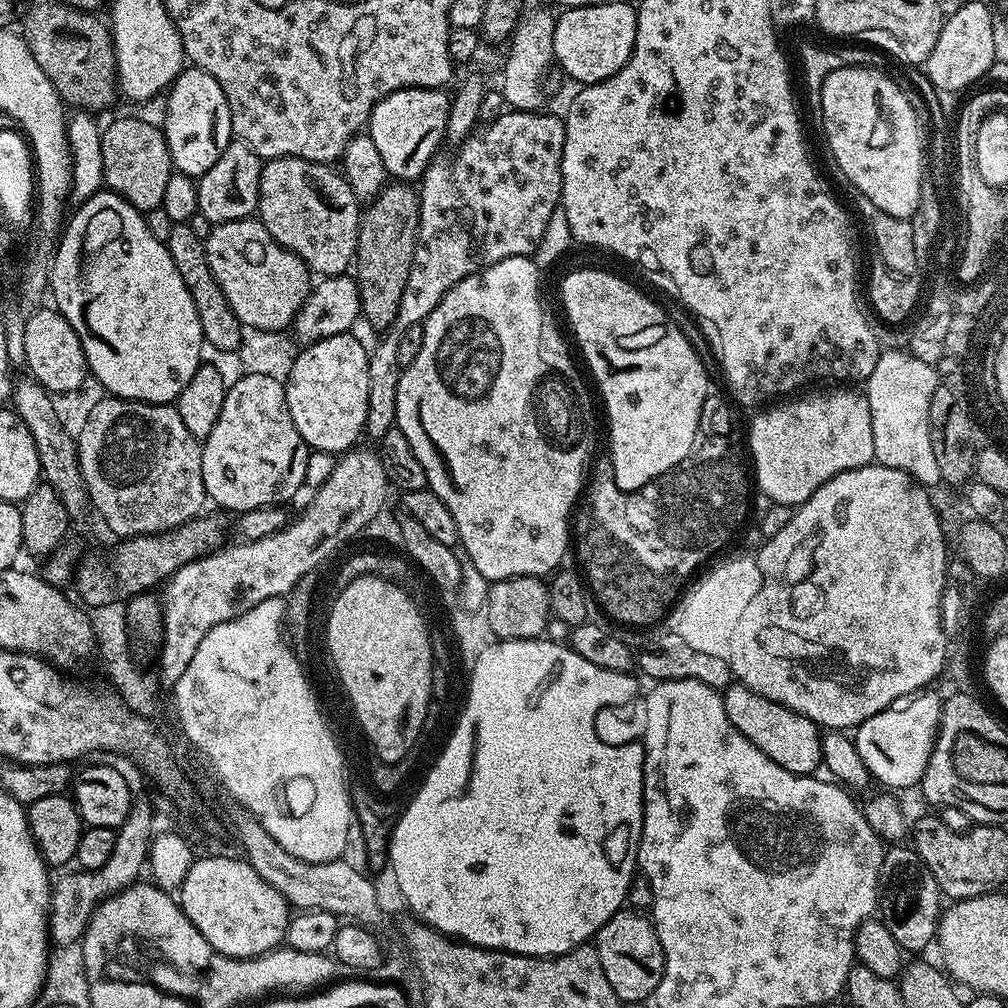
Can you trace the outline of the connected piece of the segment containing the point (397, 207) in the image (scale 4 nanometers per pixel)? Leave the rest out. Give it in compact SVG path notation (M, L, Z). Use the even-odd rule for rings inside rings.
M396 184L384 189L371 203L371 209L365 211L357 233L356 281L360 288L361 315L378 334L393 329L402 293L416 260L420 201L419 195L408 188L411 187Z

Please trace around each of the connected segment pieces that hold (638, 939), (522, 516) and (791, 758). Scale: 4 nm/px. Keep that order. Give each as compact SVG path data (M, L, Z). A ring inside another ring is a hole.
M636 910L615 912L594 937L594 947L598 954L598 962L602 962L602 970L610 986L614 986L614 994L622 1002L628 1000L644 1000L655 993L658 982L662 982L664 973L664 951L662 942L656 933L656 926L647 915Z
M526 256L506 258L497 264L491 264L480 272L462 278L447 294L434 306L432 313L426 317L422 325L424 337L422 350L418 350L418 358L401 371L398 390L398 410L396 411L396 427L406 434L406 442L414 449L418 462L422 462L422 470L426 470L428 487L442 502L446 502L446 510L450 510L454 522L458 522L460 535L459 547L464 548L463 555L472 563L479 574L491 582L505 580L511 576L547 577L561 567L560 559L564 551L570 548L570 517L582 496L582 489L586 484L586 469L580 464L580 456L560 456L560 452L552 452L544 440L540 440L538 426L541 421L534 414L528 412L528 392L532 392L532 384L536 376L540 376L540 355L536 349L537 333L540 328L540 315L546 311L540 304L540 276L541 269L537 268L535 259ZM452 376L480 376L480 380L452 380ZM500 384L508 384L504 392L500 392Z
M733 682L723 689L724 709L726 718L738 729L746 739L766 758L770 758L782 770L790 770L796 776L807 776L815 773L822 764L822 732L810 718L774 702L770 698L762 698L754 690L750 690L739 682Z

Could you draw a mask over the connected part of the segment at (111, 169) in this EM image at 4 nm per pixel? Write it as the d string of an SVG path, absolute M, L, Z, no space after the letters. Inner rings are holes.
M124 116L121 120L116 120L107 129L101 131L100 141L102 142L102 166L104 174L103 183L111 191L117 192L122 199L130 206L134 206L141 214L146 214L150 210L160 207L162 194L166 190L166 182L170 182L173 174L172 159L168 149L168 139L164 137L163 131L156 128L148 120L139 120L136 116Z

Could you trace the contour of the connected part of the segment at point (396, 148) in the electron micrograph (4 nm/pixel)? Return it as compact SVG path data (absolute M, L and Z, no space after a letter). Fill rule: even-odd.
M403 88L397 92L391 92L385 100L377 102L372 111L370 135L374 146L378 146L378 154L382 154L382 162L393 181L412 182L408 180L418 179L427 170L428 162L439 144L445 143L450 105L450 96L446 93L447 91L438 88Z

